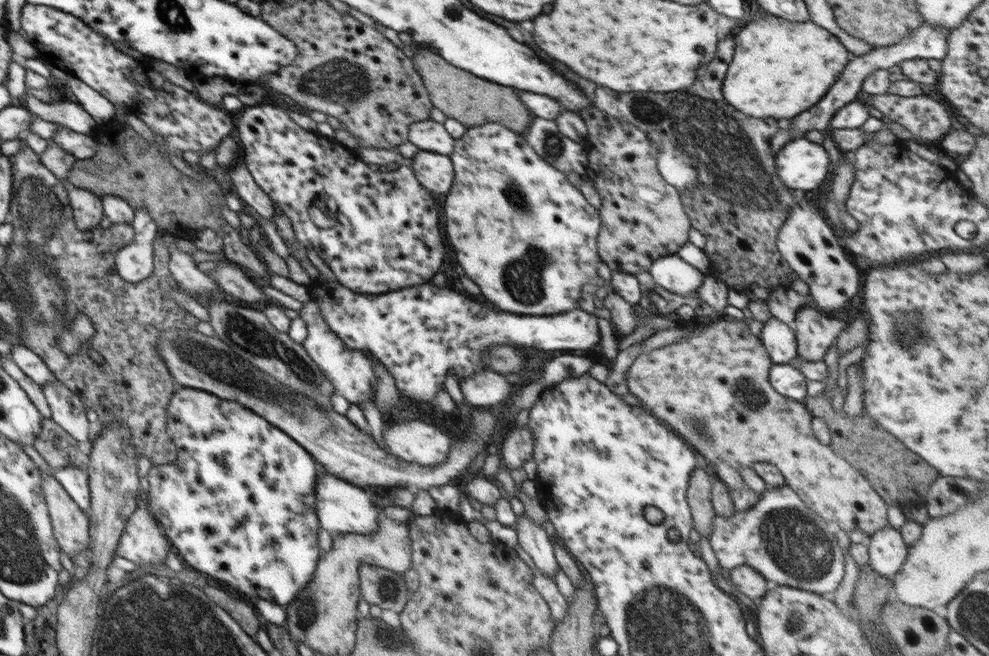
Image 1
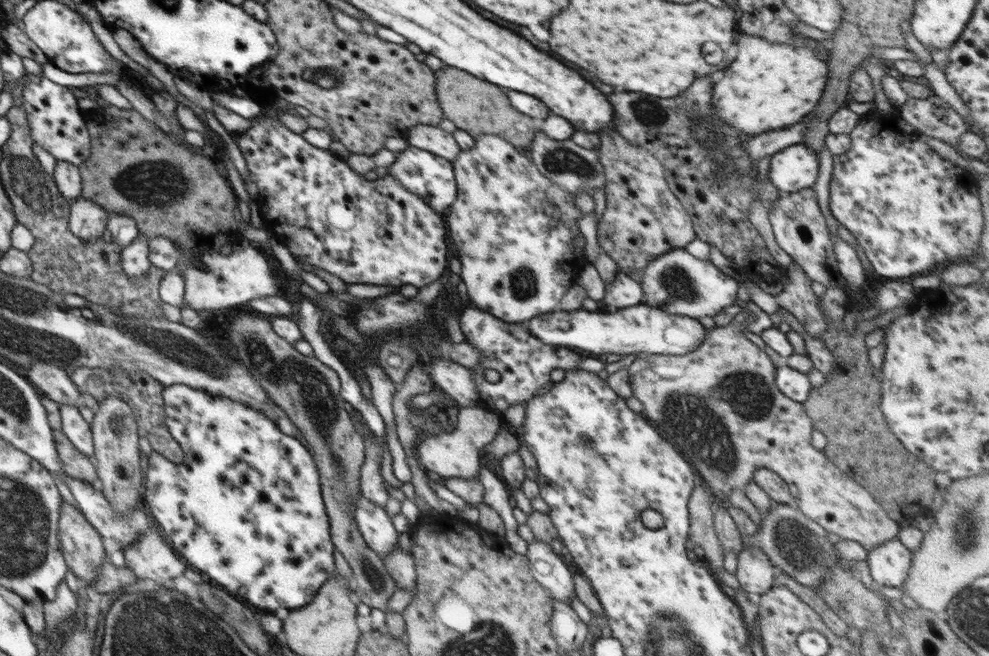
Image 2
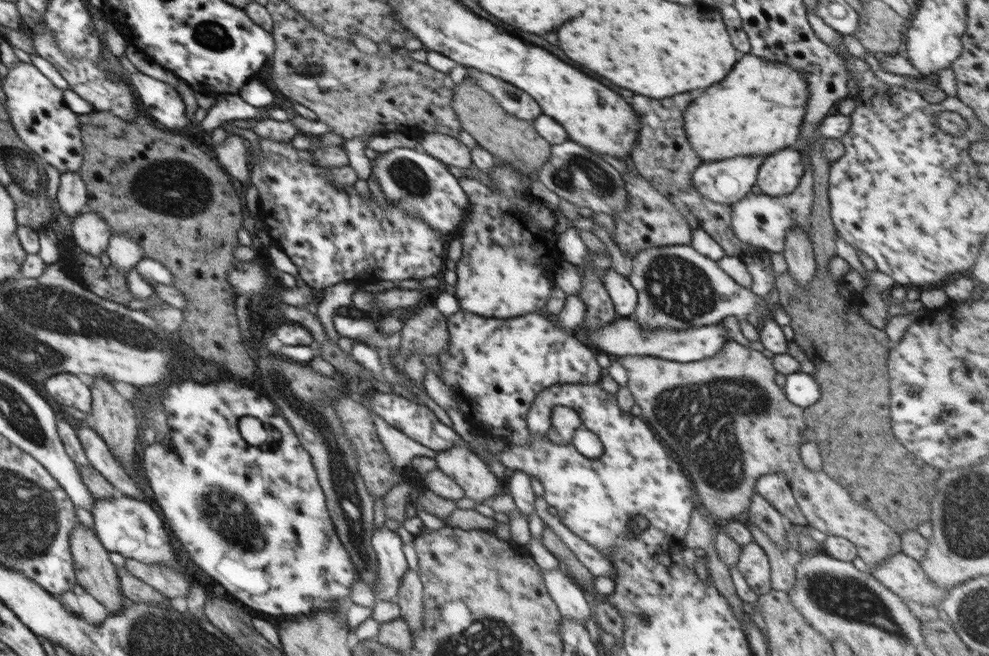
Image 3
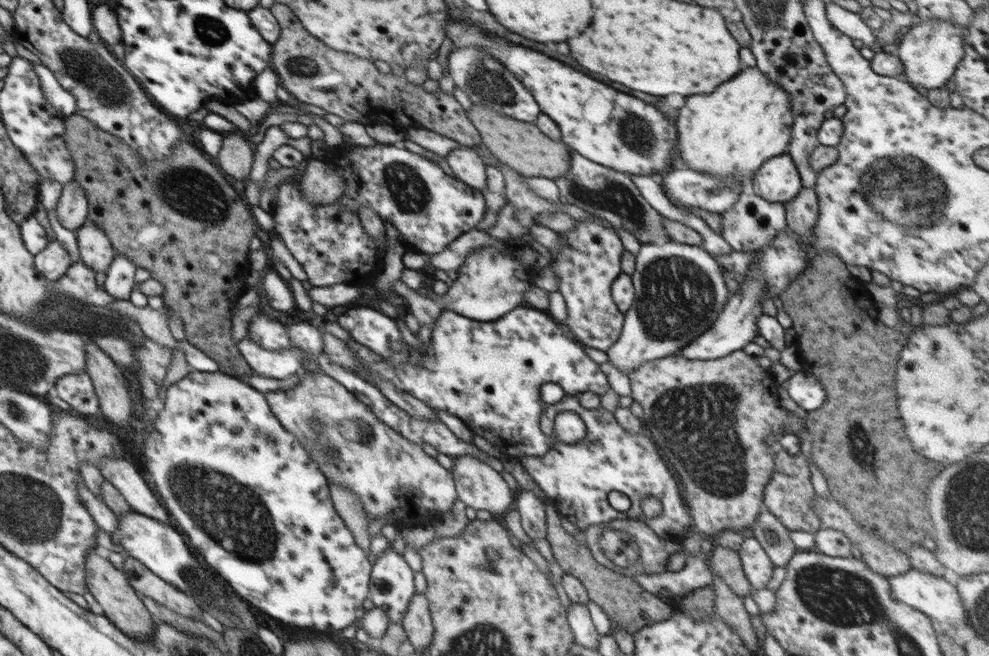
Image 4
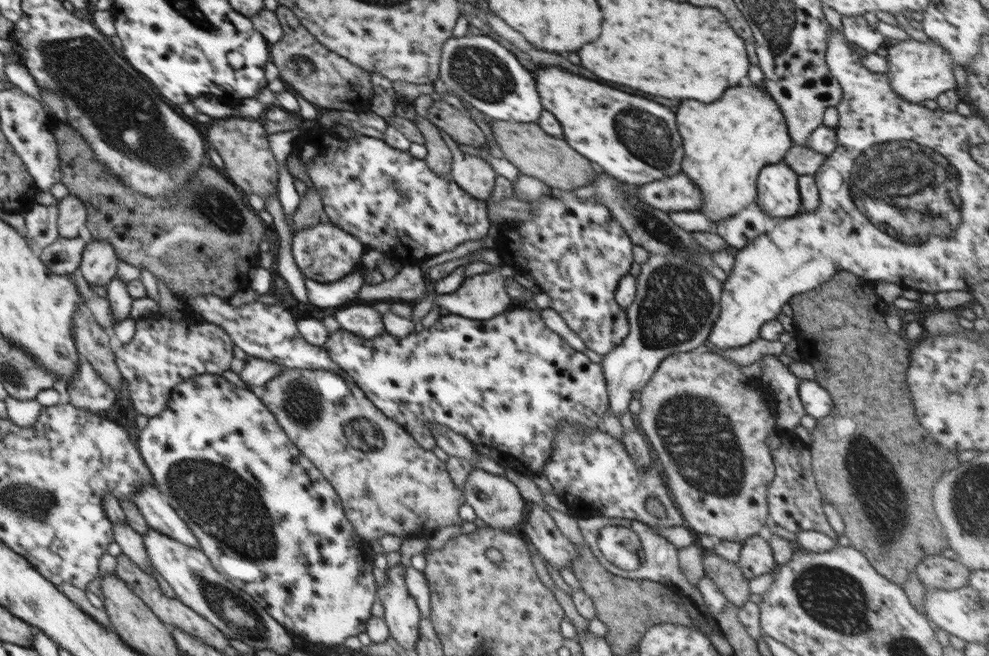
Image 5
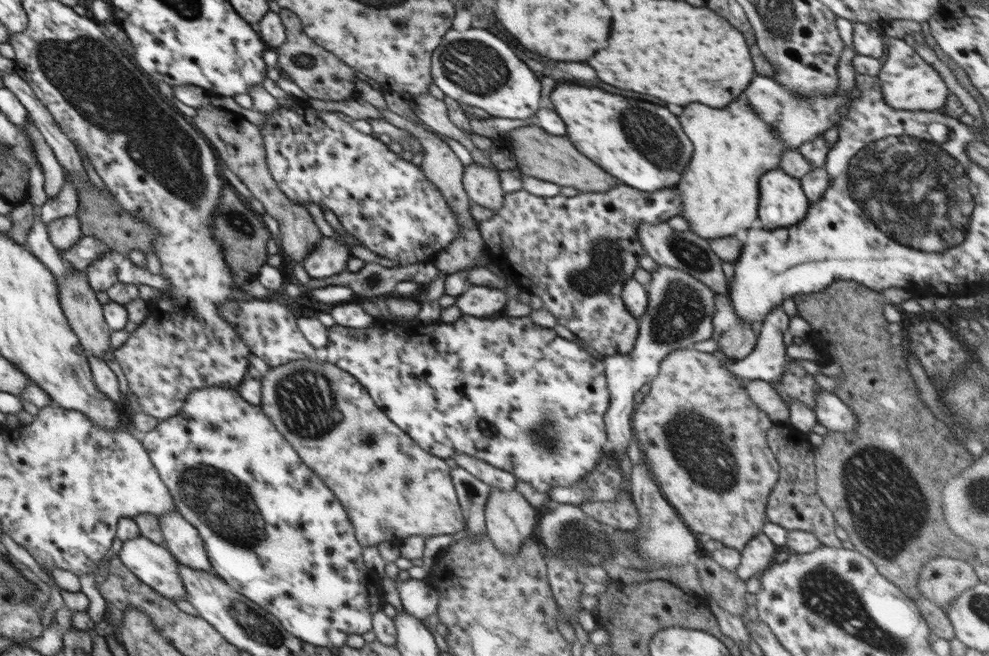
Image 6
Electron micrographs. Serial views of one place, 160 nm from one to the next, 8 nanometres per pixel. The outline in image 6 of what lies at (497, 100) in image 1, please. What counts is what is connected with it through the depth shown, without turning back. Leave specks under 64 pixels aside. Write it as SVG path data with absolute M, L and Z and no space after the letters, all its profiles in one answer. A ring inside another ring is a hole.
M537 124L521 126L508 132L508 144L512 151L518 168L526 176L548 181L557 185L571 186L582 192L606 192L614 188L618 180L582 156L568 140L567 136L554 136L540 128Z

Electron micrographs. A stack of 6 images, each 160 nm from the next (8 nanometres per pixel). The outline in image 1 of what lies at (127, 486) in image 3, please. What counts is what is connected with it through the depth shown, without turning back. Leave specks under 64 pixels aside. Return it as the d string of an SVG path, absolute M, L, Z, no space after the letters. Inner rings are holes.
M60 380L40 386L50 408L51 420L56 422L74 440L86 442L88 439L88 408L80 401L78 394L72 393Z

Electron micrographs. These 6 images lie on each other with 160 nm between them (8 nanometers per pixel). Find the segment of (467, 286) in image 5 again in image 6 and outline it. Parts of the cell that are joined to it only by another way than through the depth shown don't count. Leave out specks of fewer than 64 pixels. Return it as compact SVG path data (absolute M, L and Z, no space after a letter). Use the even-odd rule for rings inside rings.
M469 285L458 296L454 305L460 308L462 314L484 317L500 312L506 306L506 302L508 302L506 294L496 290L496 288L486 288L484 285Z

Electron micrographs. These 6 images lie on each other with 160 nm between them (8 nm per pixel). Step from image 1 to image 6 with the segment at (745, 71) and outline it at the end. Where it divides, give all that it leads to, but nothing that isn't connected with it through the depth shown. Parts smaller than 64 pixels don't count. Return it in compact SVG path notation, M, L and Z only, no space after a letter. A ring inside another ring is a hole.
M734 100L728 108L730 114L718 114L716 110L704 104L688 104L680 114L680 124L688 138L694 144L694 156L689 160L688 168L684 169L680 184L676 191L683 202L680 216L687 219L689 230L704 239L732 237L738 230L749 230L752 222L756 220L759 207L759 180L763 174L779 168L781 156L786 150L783 142L777 138L773 128L766 124L744 100Z

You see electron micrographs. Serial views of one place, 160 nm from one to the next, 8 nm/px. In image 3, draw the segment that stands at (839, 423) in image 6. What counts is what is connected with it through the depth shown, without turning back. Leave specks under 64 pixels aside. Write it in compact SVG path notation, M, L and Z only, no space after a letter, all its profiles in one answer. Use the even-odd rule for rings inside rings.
M799 370L787 375L784 393L788 401L803 410L816 404L821 396L820 385L813 375Z

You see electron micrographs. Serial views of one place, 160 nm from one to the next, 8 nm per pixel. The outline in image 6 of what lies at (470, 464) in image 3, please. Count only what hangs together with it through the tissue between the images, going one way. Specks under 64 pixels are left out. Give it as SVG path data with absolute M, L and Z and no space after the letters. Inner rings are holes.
M491 488L485 506L487 536L504 554L517 554L532 536L538 509L515 488Z

